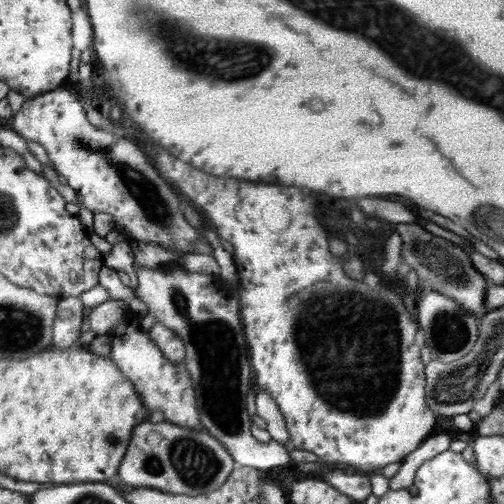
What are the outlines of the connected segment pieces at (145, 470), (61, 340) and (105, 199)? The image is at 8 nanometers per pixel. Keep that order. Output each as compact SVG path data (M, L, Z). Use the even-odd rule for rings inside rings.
M162 419L135 426L116 478L127 486L149 486L177 495L200 496L218 490L236 467L232 455L206 430L188 429Z
M78 297L58 300L56 319L52 325L52 347L66 350L79 346L81 326L85 320L84 306Z
M64 87L54 88L50 92L26 99L18 112L14 112L8 126L22 138L42 144L48 153L50 165L58 175L67 178L67 183L81 196L81 202L93 213L106 212L115 220L115 227L124 226L131 234L131 241L154 242L180 256L192 253L192 242L203 240L198 231L186 222L183 202L173 191L168 182L164 182L154 164L146 160L144 152L136 144L128 142L124 136L102 130L86 119L86 111L81 100Z

